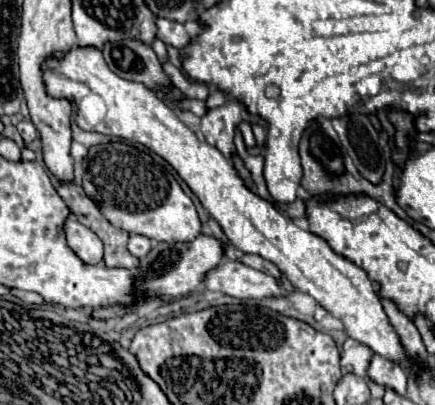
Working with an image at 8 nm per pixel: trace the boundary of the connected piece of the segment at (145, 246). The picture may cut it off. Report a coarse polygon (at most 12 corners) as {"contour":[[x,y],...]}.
{"contour":[[141,235],[129,237],[129,253],[145,257],[151,249],[151,239]]}

